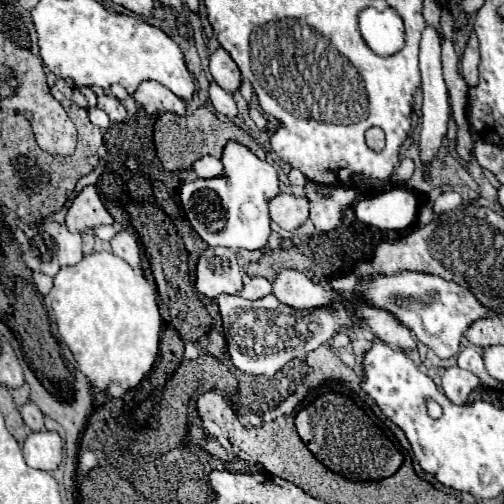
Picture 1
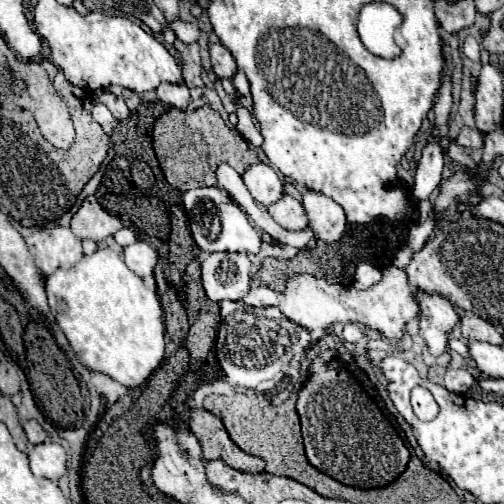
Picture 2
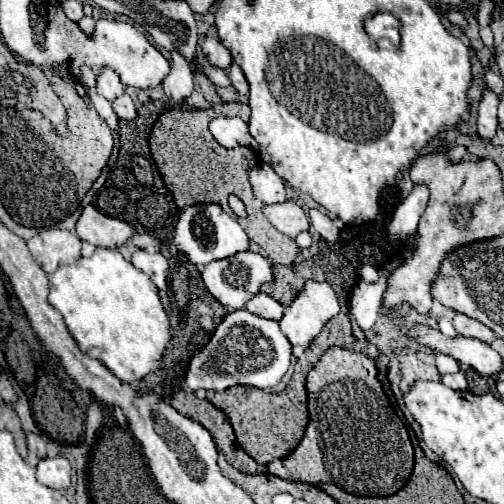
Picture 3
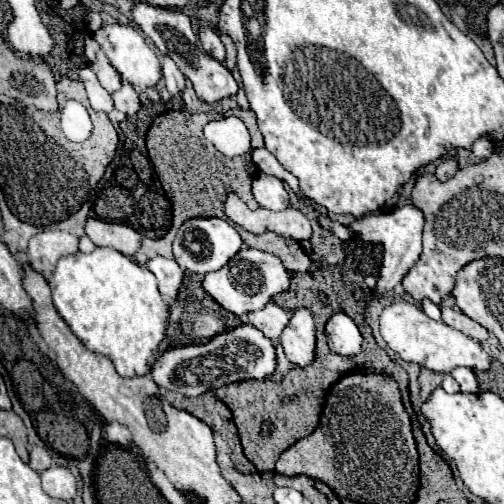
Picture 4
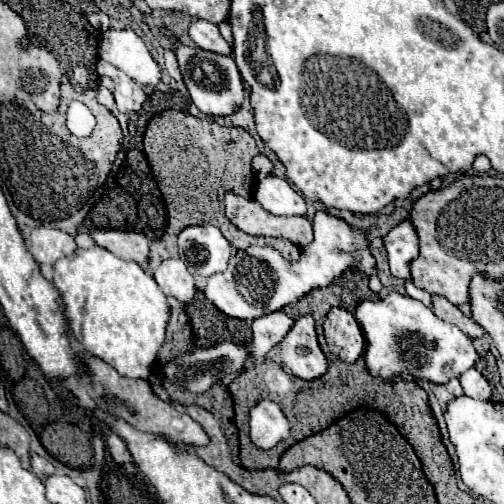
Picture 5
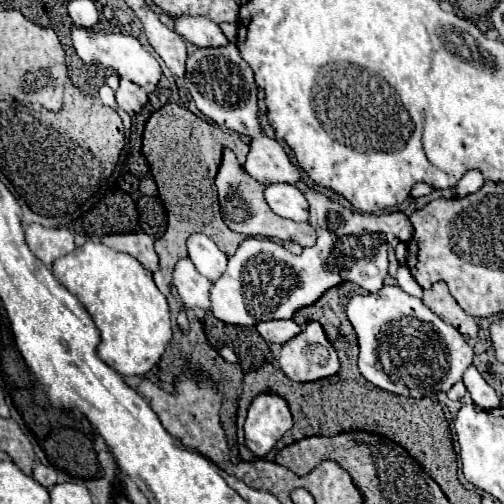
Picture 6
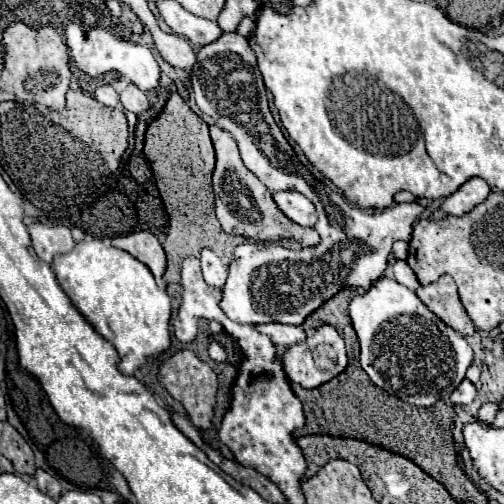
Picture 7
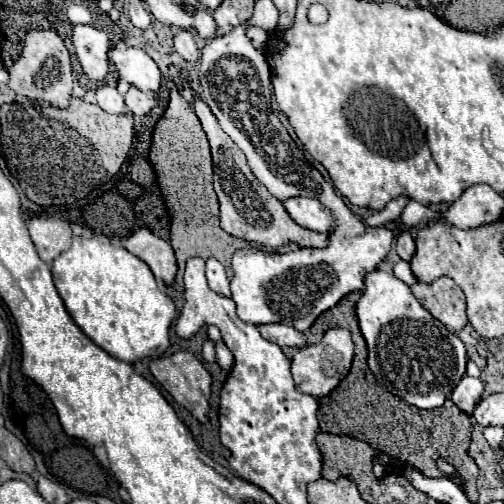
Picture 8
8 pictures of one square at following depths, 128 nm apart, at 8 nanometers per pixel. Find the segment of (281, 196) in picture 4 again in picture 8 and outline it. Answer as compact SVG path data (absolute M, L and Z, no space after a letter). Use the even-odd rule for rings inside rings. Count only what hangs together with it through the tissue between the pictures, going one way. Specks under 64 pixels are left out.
M290 198L284 202L286 212L292 216L292 220L308 230L314 232L332 232L334 228L334 216L320 200L316 198Z

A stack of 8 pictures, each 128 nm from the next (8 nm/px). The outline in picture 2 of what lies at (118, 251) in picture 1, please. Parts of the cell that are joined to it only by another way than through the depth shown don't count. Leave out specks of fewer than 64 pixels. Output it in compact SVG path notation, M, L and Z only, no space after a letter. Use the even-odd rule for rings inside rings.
M136 242L136 244L126 246L124 262L138 276L150 278L150 276L154 276L154 268L158 264L158 252L152 246L148 246L146 242Z

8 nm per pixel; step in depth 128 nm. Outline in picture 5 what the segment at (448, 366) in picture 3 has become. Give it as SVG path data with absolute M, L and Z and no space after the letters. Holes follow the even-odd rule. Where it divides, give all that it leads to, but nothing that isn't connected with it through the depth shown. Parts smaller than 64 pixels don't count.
M476 368L464 372L460 376L460 384L464 388L464 394L468 394L470 398L482 398L482 400L492 398L492 388L490 388L488 380Z

